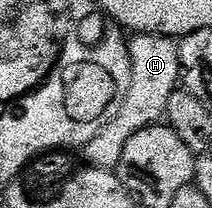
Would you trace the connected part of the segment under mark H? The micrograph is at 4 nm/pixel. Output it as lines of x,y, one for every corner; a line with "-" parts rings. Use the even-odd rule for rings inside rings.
137,33
129,41
129,58
132,62
132,82
120,113
84,146
89,160
87,163
99,169
117,169
128,139
144,128
157,125
165,117
168,99
177,91
181,81
178,44
171,37

